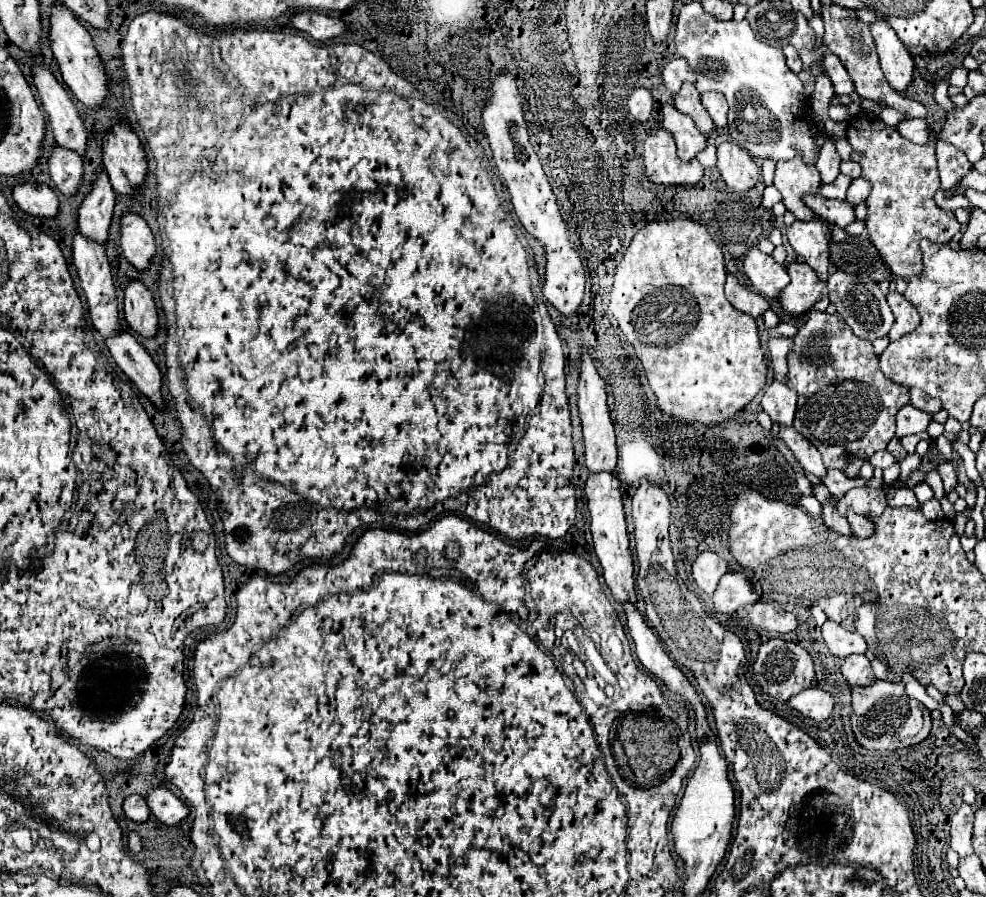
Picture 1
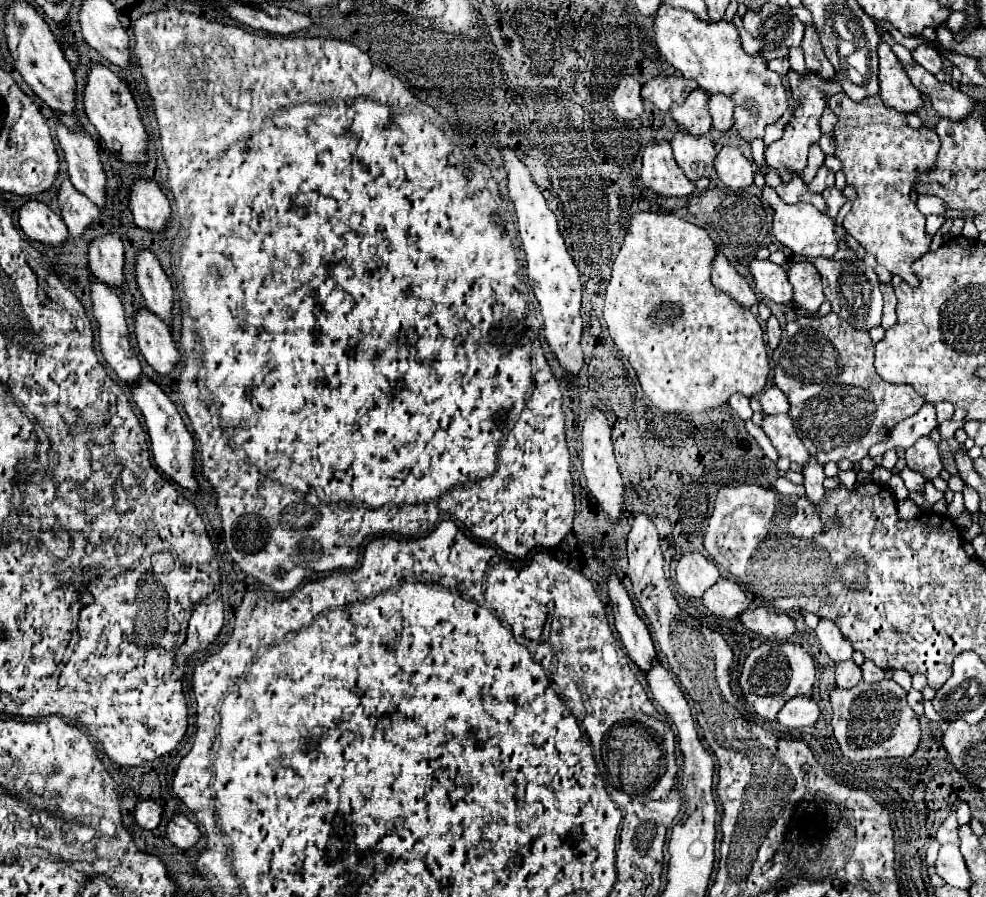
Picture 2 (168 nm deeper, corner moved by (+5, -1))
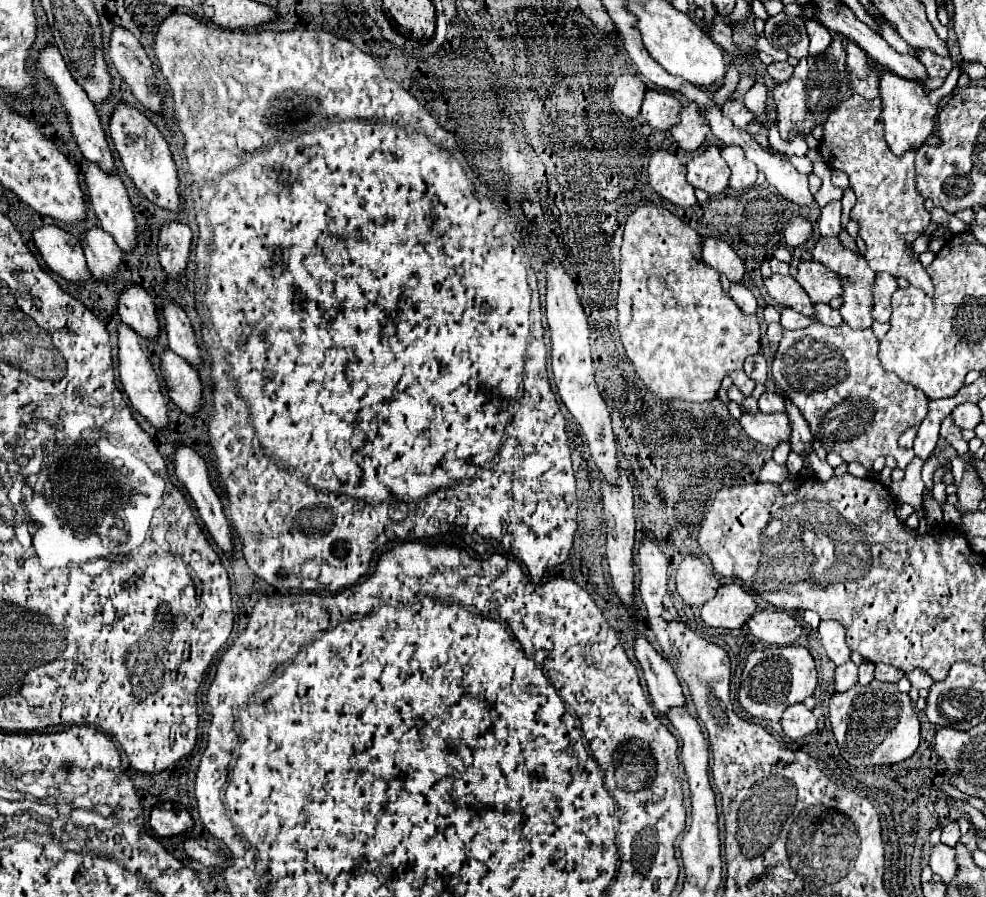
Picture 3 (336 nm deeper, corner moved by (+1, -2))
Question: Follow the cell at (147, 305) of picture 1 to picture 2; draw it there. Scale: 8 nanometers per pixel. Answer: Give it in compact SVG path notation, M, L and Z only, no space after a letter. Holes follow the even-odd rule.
M138 309L132 317L132 323L138 349L148 365L152 365L156 373L168 375L180 359L176 343L170 335L170 327L150 309Z

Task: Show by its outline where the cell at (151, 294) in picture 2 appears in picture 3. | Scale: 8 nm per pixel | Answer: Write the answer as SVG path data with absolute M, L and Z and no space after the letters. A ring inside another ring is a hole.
M174 302L164 304L164 320L166 320L166 332L168 332L168 342L170 350L178 356L182 356L190 366L196 370L202 366L202 354L192 330L192 324L184 310L176 306Z

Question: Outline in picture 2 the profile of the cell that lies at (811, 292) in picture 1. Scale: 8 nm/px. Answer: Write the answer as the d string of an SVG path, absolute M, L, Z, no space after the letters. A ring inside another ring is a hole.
M810 261L792 263L788 271L788 279L794 285L792 303L800 309L816 313L824 301L822 281L820 281L820 273L816 271L816 267Z

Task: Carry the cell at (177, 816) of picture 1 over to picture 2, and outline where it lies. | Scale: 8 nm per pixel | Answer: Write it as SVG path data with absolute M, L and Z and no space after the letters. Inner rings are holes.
M174 813L174 817L166 825L166 833L168 839L180 849L190 849L200 839L198 827L190 823L190 819L184 813Z

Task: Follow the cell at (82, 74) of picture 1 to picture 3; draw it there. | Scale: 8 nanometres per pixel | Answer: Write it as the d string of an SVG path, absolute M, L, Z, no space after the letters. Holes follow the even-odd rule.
M120 104L110 120L110 136L136 188L156 206L170 212L182 212L180 194L178 194L178 184L180 184L178 170L174 164L172 152L168 148L168 142L158 132L158 128L136 108L130 108L128 104Z

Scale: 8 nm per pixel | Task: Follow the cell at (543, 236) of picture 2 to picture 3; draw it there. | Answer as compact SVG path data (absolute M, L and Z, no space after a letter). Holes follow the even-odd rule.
M548 264L548 284L546 284L546 316L550 326L550 340L552 340L552 372L556 380L556 388L560 394L560 400L568 408L568 412L576 418L580 424L590 454L600 470L600 476L614 488L620 486L620 462L616 454L616 440L610 424L610 412L608 406L598 392L596 380L594 380L594 368L592 368L592 356L590 356L590 344L588 344L588 322L586 314L582 310L582 304L576 294L576 286L572 280L568 280L568 274L564 272L562 264Z

